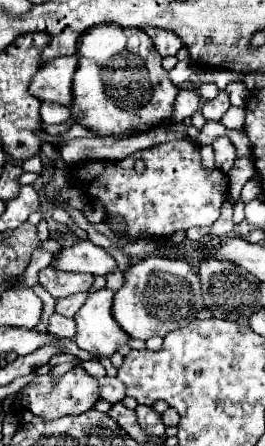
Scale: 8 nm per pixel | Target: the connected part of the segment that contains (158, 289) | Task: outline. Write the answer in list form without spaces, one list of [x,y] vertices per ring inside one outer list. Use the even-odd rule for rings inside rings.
[[[151,255],[125,271],[125,285],[113,299],[113,317],[131,337],[147,341],[151,337],[165,337],[171,329],[191,323],[203,307],[199,277],[191,271],[189,263],[185,259]]]

